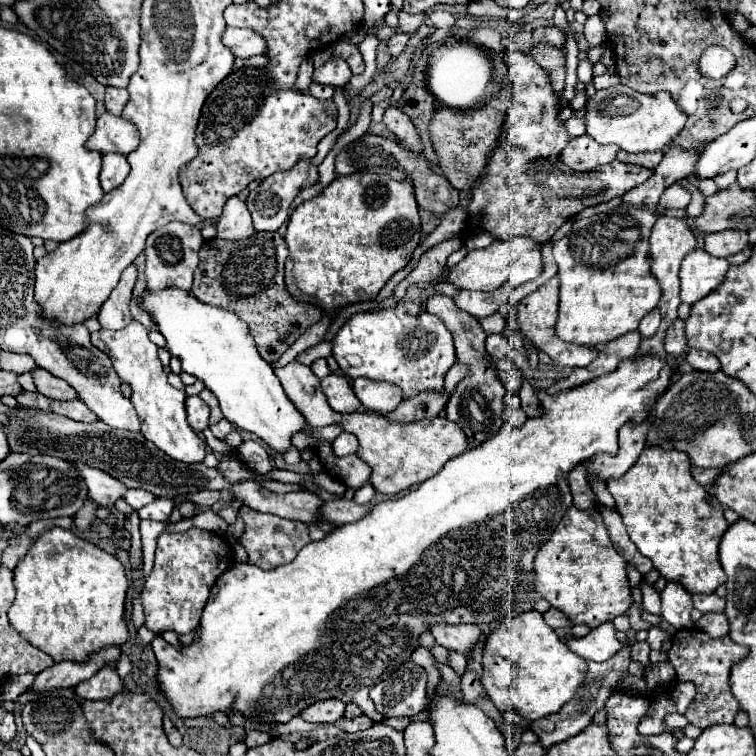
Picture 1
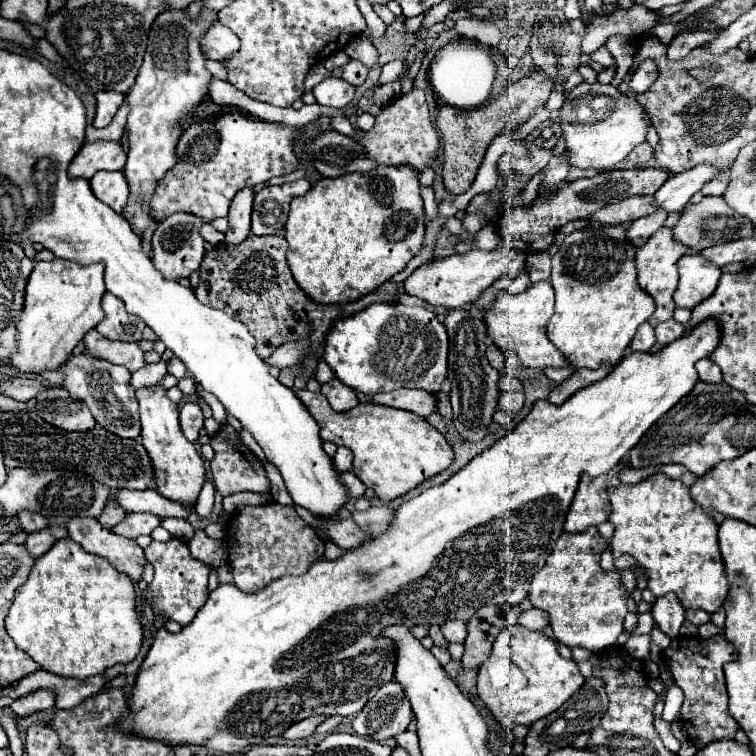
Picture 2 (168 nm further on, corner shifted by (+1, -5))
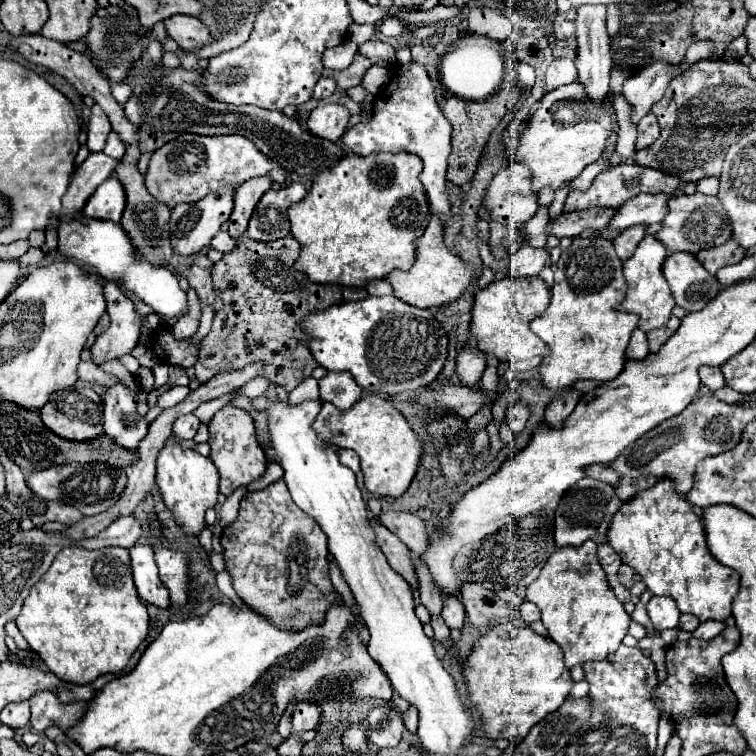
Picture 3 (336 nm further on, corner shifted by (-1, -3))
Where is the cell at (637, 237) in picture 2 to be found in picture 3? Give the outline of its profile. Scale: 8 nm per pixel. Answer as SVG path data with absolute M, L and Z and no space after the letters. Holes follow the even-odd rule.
M632 226L632 228L624 230L624 232L620 232L620 234L612 240L612 244L614 244L614 248L616 248L616 254L620 256L622 262L626 262L626 260L634 254L638 242L644 238L644 232L646 232L646 226Z

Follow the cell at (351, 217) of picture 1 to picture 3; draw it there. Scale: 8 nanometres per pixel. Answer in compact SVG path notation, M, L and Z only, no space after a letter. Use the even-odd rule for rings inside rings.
M376 152L366 158L348 154L332 168L318 172L306 198L288 208L292 236L302 246L300 258L294 264L296 270L308 274L308 278L318 284L342 284L356 288L362 288L368 280L384 278L396 268L410 270L416 256L412 242L422 236L430 218L430 204L418 178L420 172L422 160L408 152L400 152L400 156Z

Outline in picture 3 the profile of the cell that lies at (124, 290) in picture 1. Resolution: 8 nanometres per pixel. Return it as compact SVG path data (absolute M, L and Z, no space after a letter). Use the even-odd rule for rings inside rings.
M106 282L104 286L106 298L106 312L110 314L110 328L102 332L90 348L92 362L96 366L130 354L132 348L138 344L140 338L140 324L142 318L134 310L134 302L126 298L116 284Z

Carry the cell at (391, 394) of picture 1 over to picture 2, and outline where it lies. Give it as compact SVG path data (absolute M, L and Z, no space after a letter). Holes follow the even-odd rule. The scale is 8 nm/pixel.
M400 388L400 390L394 390L394 392L378 392L378 394L370 396L370 400L374 404L414 412L422 418L428 418L432 412L436 412L436 398L428 392L424 392L424 390Z

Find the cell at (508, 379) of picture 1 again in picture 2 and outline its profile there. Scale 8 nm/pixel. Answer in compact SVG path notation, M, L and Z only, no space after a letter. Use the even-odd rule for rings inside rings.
M502 392L500 396L500 408L508 414L518 414L524 406L524 394L522 392Z

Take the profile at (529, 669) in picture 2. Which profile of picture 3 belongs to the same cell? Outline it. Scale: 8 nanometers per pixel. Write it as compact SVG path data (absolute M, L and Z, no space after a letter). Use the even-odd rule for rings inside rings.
M496 624L474 642L462 676L468 698L482 716L484 734L492 740L505 738L510 742L522 740L538 720L558 710L574 684L554 640L512 624Z

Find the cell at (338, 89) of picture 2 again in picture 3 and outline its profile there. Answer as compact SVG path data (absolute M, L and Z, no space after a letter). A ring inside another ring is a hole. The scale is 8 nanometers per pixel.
M326 104L322 108L314 108L306 120L306 128L312 134L324 136L326 140L340 140L348 128L350 112L340 104Z

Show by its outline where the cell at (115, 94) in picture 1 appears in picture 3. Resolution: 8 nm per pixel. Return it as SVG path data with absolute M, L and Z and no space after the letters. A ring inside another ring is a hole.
M94 104L92 116L90 116L90 128L88 128L88 142L86 142L90 152L102 152L110 132L112 128L110 128L108 116L104 116L104 110L98 104Z

